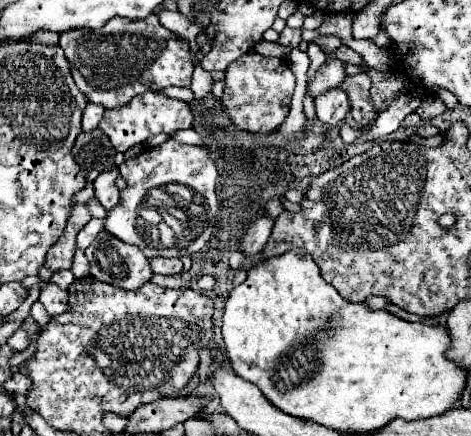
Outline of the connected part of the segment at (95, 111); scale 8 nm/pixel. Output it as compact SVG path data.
M89 103L85 107L85 113L83 113L83 131L93 131L99 125L99 121L101 121L103 111L105 111L103 107Z

